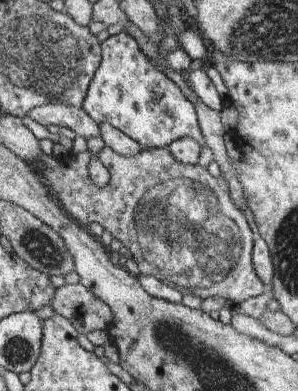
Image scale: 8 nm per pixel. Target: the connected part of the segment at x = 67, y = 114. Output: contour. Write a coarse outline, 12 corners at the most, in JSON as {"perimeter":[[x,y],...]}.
{"perimeter":[[46,103],[28,116],[68,127],[86,140],[100,135],[83,106]]}

